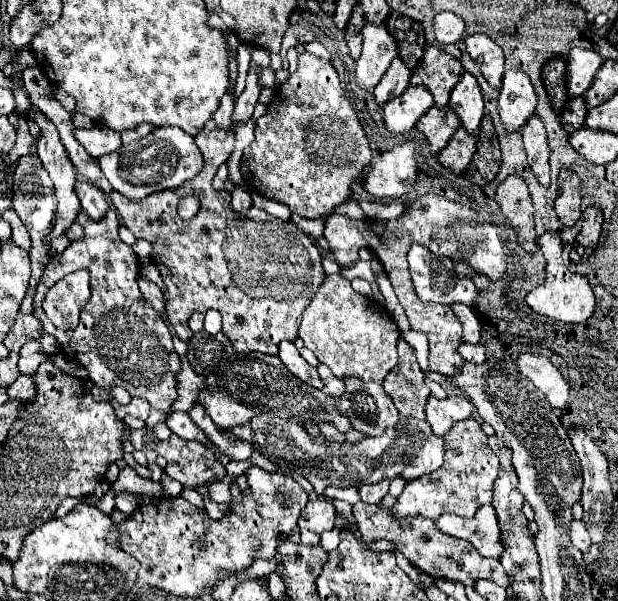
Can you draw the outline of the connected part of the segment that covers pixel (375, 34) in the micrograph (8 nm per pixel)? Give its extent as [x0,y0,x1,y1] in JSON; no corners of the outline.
[356,23,398,89]

